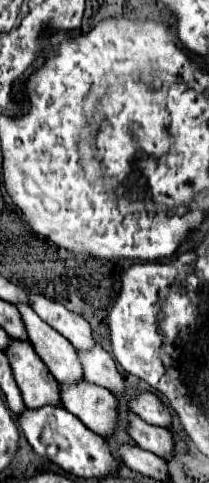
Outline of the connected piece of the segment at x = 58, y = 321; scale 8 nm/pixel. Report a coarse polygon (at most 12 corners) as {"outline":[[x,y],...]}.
{"outline":[[27,294],[43,322],[81,348],[93,346],[91,326],[43,294]]}

